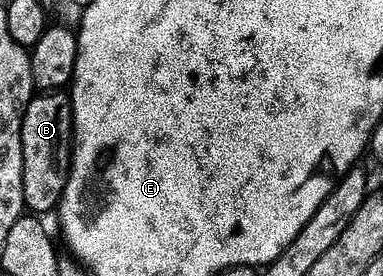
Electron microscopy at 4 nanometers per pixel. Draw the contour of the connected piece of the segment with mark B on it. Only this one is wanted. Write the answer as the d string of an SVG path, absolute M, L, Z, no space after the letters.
M64 92L41 93L33 97L22 124L23 198L25 209L46 216L59 207L71 171L73 112L71 97Z

